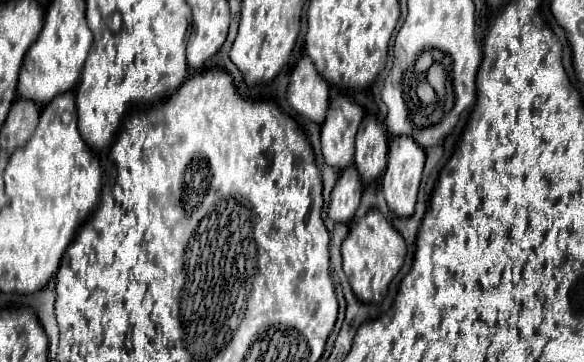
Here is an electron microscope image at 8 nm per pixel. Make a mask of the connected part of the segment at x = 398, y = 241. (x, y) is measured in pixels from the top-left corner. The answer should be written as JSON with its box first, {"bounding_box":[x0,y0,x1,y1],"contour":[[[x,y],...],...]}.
{"bounding_box":[341,209,407,303],"contour":[[[369,209],[361,219],[353,221],[349,227],[349,235],[341,245],[341,255],[343,255],[343,271],[357,299],[367,303],[371,301],[379,303],[387,291],[387,285],[397,275],[405,259],[405,253],[407,253],[407,247],[403,237],[385,219],[385,215],[379,209]]]}

